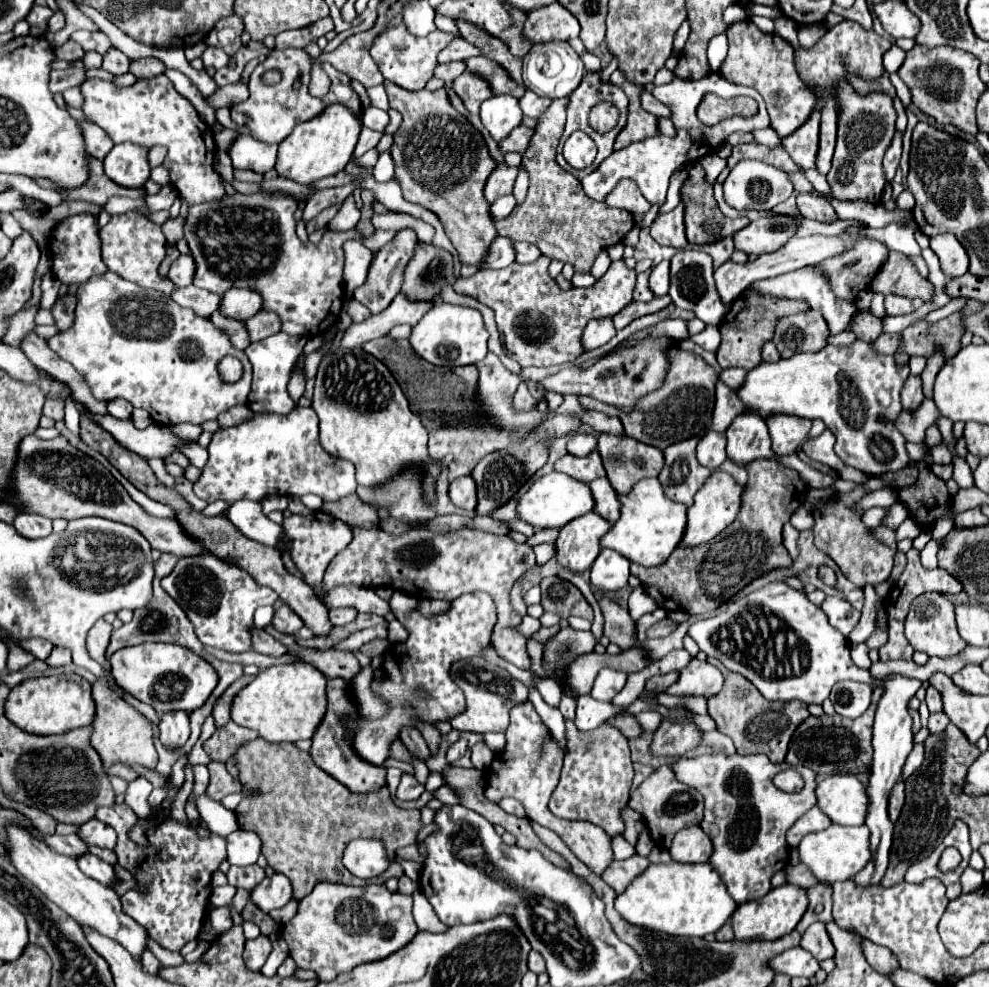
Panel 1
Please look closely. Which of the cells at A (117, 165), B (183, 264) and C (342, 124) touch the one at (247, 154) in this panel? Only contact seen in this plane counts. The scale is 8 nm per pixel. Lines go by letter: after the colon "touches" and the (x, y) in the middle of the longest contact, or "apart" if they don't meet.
A: apart
B: apart
C: touches (276, 156)

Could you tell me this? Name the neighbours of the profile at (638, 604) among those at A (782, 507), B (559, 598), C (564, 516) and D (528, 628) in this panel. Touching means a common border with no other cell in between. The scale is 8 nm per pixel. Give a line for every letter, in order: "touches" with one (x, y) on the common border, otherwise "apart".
A: touches (648, 595)
B: apart
C: apart
D: apart

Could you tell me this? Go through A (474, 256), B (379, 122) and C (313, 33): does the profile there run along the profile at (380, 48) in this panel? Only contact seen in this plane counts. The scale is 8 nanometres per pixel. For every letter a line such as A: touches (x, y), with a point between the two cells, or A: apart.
A: touches (404, 88)
B: apart
C: apart

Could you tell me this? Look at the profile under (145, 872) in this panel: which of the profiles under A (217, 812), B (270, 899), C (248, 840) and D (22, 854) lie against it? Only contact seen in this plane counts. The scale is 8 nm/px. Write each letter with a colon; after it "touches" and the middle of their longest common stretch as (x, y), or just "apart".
A: touches (218, 834)
B: apart
C: touches (225, 848)
D: touches (132, 918)

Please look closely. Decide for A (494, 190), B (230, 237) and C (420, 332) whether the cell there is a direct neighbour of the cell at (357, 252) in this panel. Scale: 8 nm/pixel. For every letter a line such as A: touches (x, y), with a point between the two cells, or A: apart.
A: apart
B: touches (343, 258)
C: apart

